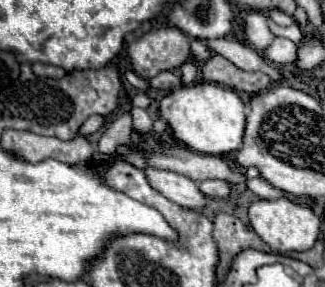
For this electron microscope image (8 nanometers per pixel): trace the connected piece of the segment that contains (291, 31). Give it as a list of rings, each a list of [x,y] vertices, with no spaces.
[[[267,18],[267,22],[269,22],[269,28],[271,28],[271,32],[273,32],[275,36],[289,38],[289,40],[293,40],[295,44],[299,44],[299,42],[301,42],[303,34],[301,34],[301,30],[299,30],[299,26],[297,26],[297,24],[291,24],[291,26],[279,26],[279,24],[275,24],[271,18]]]

